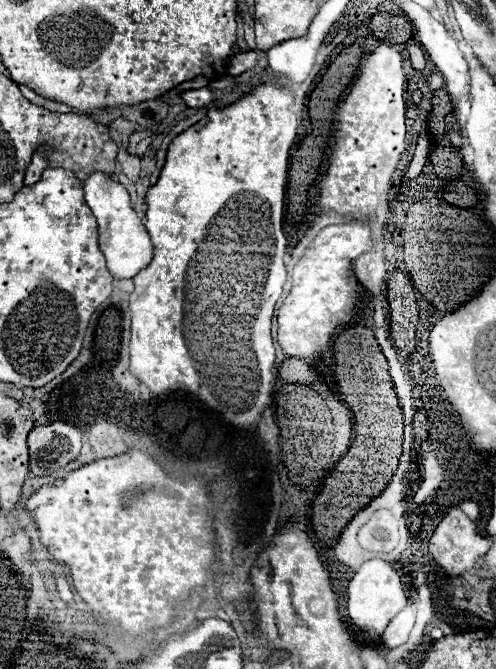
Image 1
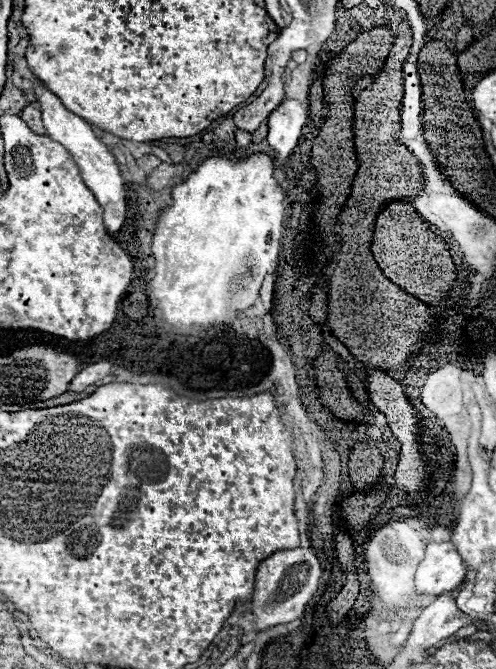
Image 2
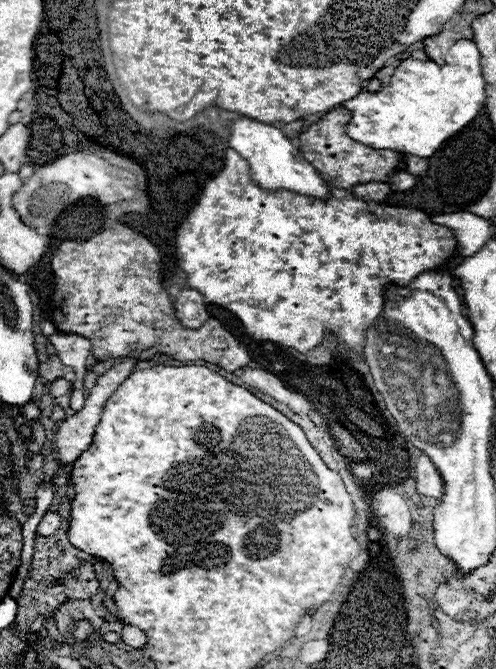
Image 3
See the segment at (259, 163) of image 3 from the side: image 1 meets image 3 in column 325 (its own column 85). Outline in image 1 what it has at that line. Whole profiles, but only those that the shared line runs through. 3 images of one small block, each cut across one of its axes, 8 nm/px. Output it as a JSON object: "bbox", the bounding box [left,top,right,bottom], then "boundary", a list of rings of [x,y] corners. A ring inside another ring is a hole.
{"bbox":[84,172,152,280],"boundary":[[[94,172],[84,180],[84,196],[96,216],[98,234],[100,234],[100,250],[106,256],[106,264],[108,264],[110,274],[116,280],[132,278],[134,274],[138,274],[138,270],[142,270],[150,264],[152,242],[150,242],[148,230],[144,228],[142,220],[132,210],[128,190],[120,182],[113,181],[108,174]]]}

